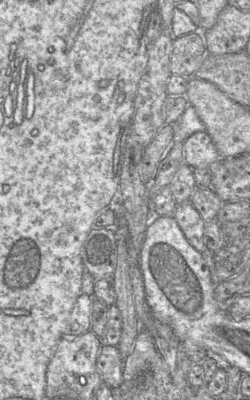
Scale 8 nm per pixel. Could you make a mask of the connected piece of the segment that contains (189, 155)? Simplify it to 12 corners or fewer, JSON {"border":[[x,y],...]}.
{"border":[[206,131],[183,143],[185,163],[209,168],[221,156]]}

